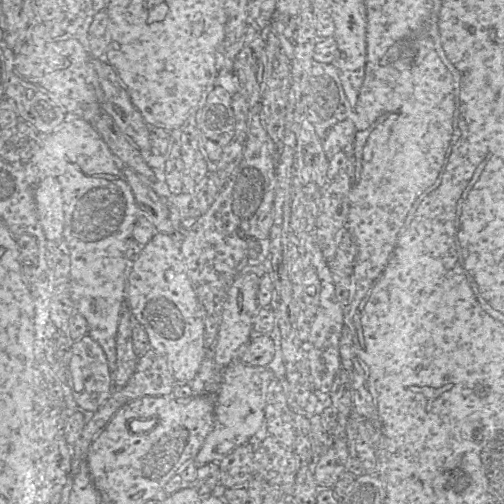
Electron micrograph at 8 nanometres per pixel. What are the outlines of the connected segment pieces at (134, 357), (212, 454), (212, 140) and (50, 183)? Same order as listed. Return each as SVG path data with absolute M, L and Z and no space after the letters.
M127 305L127 311L123 314L117 332L117 363L115 371L111 372L111 380L115 389L121 389L127 384L136 371L141 357L134 342L134 323L132 311Z
M277 348L275 357L267 366L252 366L236 360L223 369L214 397L213 425L194 460L202 464L220 462L237 447L250 441L264 426L266 396L269 384L274 378L285 378L280 348Z
M221 85L215 86L194 116L205 154L212 162L218 162L224 149L236 139L233 94Z
M49 176L34 188L40 225L48 241L64 240L66 226L62 187L56 177Z

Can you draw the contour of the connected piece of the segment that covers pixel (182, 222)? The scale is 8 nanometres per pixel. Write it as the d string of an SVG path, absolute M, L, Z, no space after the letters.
M166 181L147 183L154 191L166 201L170 211L172 226L177 231L184 231L191 227L197 217L190 216L190 202L193 195L188 193L174 194L170 191Z

